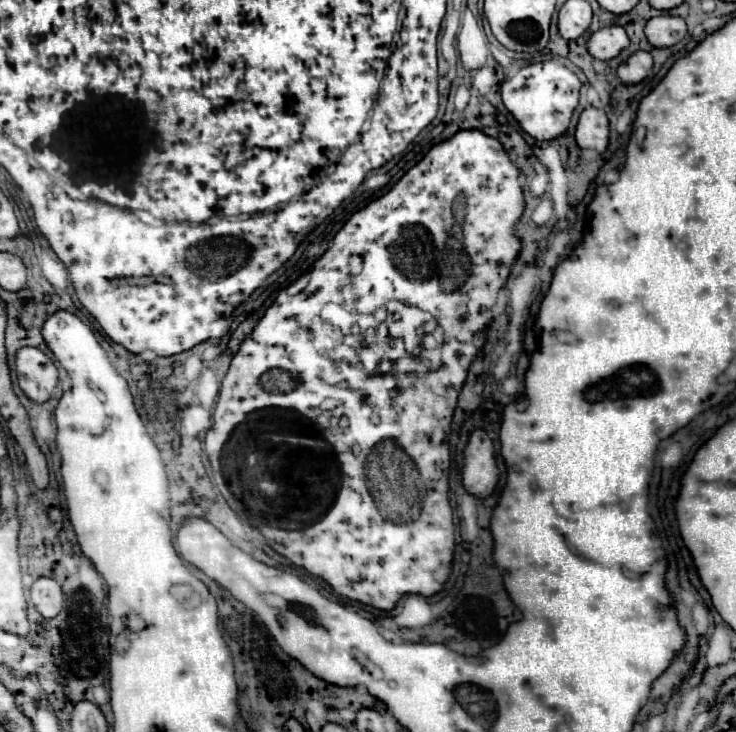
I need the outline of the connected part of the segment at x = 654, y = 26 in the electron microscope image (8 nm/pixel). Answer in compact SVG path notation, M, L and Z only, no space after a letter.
M657 16L651 18L645 26L645 36L655 48L669 48L683 40L687 24L679 16Z

